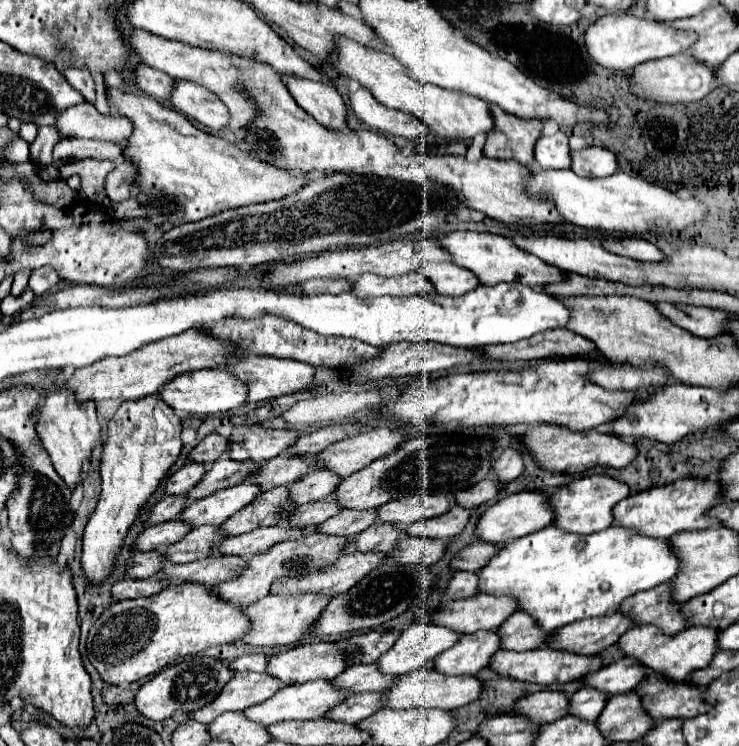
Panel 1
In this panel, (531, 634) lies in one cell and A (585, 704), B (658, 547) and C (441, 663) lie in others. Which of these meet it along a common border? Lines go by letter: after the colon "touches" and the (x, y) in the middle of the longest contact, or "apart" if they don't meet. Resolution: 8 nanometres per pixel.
A: apart
B: touches (533, 620)
C: touches (499, 639)

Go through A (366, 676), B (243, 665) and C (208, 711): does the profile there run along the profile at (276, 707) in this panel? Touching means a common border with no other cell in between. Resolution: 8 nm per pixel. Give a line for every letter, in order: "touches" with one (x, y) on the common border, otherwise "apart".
A: touches (339, 689)
B: apart
C: touches (266, 699)

